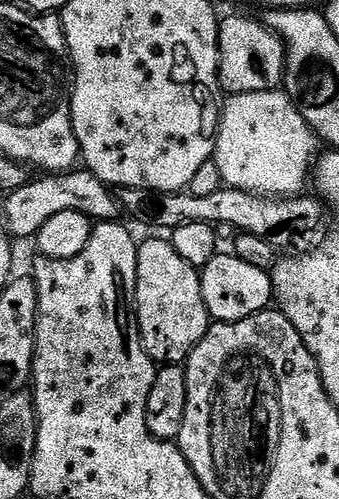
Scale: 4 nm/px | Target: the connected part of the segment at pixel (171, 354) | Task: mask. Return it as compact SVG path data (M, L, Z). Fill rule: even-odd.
M169 239L141 241L138 244L132 300L136 305L138 337L142 339L150 359L158 366L185 365L212 323L210 311L204 306L199 269L184 262Z

